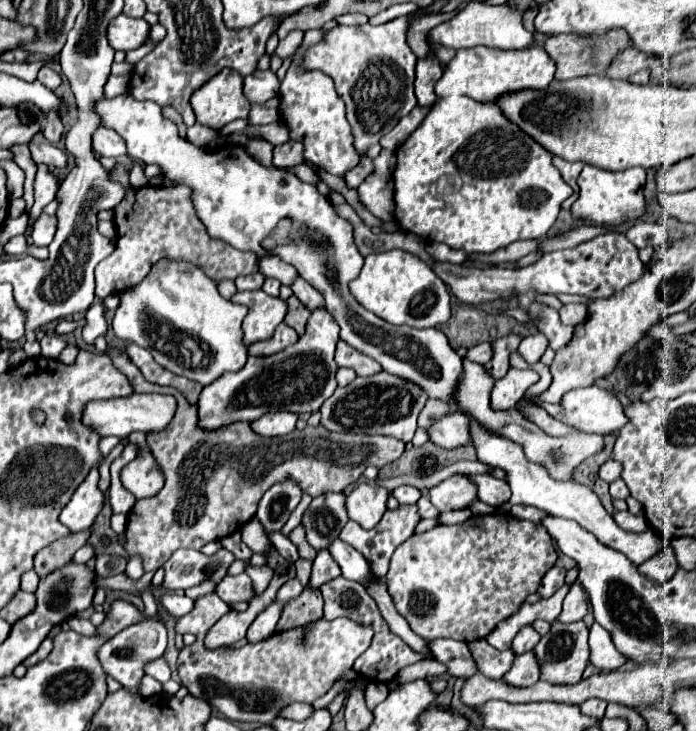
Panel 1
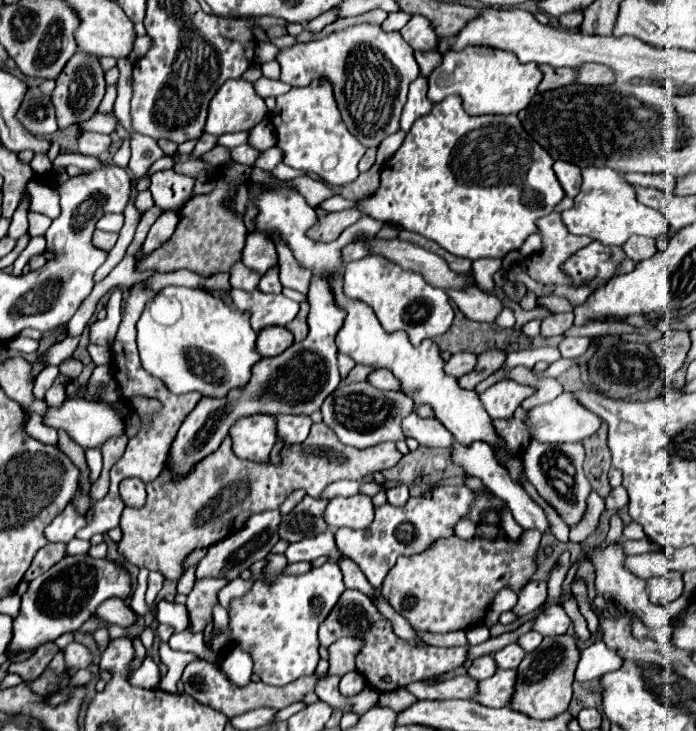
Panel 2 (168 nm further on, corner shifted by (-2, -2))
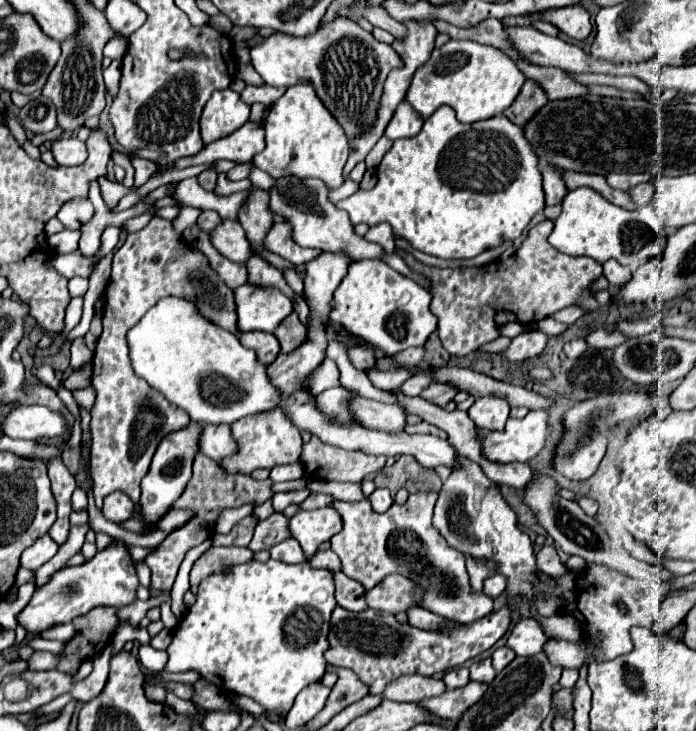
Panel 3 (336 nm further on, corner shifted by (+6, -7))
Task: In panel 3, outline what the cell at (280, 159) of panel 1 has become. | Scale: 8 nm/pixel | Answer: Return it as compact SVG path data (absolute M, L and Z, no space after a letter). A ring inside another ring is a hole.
M238 163L238 165L234 165L226 175L228 175L228 179L232 179L232 181L240 181L240 179L248 177L250 167L252 167L252 163Z

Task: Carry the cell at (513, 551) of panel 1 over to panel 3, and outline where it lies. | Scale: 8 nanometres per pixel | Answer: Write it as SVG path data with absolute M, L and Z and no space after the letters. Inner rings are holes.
M388 575L386 579L382 579L376 587L372 587L370 591L366 591L366 603L370 609L378 609L378 611L388 611L392 615L406 611L408 607L416 605L416 593L414 591L414 583L406 577L400 575Z

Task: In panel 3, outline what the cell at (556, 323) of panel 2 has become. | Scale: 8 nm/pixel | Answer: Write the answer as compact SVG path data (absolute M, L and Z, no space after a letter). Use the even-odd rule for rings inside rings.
M524 331L522 335L510 341L510 347L502 351L502 357L508 363L522 363L530 357L536 357L544 351L548 337L542 331Z

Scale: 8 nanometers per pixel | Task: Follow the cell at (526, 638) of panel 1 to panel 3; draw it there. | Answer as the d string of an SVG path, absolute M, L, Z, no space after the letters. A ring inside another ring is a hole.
M490 657L480 659L480 661L472 661L468 671L470 671L470 681L478 681L478 683L490 683L496 677L496 671L492 667Z

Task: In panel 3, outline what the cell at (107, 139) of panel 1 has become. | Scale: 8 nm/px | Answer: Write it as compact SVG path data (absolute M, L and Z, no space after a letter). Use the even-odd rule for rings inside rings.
M76 137L54 139L50 151L58 165L80 165L80 163L84 163L84 157L88 155L86 145L82 141L78 141Z

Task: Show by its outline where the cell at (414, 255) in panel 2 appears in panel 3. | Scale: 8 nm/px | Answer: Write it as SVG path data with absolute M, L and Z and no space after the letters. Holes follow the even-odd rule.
M280 177L274 187L268 189L270 195L270 211L282 217L292 227L292 239L300 247L312 247L320 251L346 251L356 261L360 259L378 259L384 251L380 245L366 241L356 235L348 215L336 209L336 205L328 199L328 187L322 179L296 179L296 177Z

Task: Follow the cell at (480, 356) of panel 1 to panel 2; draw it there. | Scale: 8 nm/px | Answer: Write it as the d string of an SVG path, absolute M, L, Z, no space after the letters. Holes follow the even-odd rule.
M454 354L448 362L446 362L446 372L452 376L464 376L468 372L472 372L476 368L476 354Z

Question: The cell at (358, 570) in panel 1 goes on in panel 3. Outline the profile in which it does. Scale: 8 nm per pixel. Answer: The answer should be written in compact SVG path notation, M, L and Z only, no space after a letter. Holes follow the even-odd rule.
M284 539L284 541L276 543L270 549L270 555L272 555L272 559L284 561L284 563L302 563L302 561L306 561L300 545L296 543L296 539Z

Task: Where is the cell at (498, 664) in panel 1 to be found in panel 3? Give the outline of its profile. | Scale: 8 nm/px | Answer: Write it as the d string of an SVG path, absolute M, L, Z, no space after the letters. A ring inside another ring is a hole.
M456 667L448 673L444 673L442 677L446 689L458 689L458 687L464 687L470 679L468 679L468 669L466 667Z

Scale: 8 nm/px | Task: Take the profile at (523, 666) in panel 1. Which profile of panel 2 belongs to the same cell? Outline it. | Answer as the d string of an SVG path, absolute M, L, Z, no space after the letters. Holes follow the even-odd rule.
M496 670L496 674L488 680L482 680L478 684L478 696L476 702L484 706L502 708L512 702L512 694L516 688L516 670Z

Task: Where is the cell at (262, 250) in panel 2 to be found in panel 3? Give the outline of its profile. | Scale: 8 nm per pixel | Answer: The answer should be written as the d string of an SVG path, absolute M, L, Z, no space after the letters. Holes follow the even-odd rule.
M222 219L220 227L216 227L216 231L210 235L210 243L224 257L228 257L236 263L246 263L248 257L252 255L248 239L246 239L240 223L234 219Z

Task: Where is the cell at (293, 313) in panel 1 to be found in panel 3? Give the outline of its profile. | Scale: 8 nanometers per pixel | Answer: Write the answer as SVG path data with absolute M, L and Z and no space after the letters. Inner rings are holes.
M296 313L288 315L288 319L284 319L284 323L280 323L280 327L276 327L274 335L282 345L282 353L290 353L306 341L306 329L300 323Z

